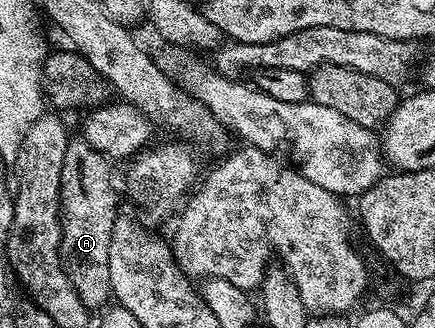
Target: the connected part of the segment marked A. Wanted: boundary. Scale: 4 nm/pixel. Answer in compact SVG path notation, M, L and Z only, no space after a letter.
M83 139L69 140L66 159L62 159L60 188L60 263L78 297L90 311L109 304L110 235L118 216L116 185L112 182L113 162L104 157Z

